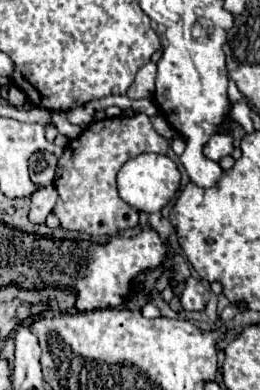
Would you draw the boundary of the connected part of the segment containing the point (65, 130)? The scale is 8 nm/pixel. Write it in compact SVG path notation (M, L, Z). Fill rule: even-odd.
M57 120L55 126L57 126L59 134L65 134L67 138L73 138L73 136L77 136L81 132L81 126L73 126L69 120Z

